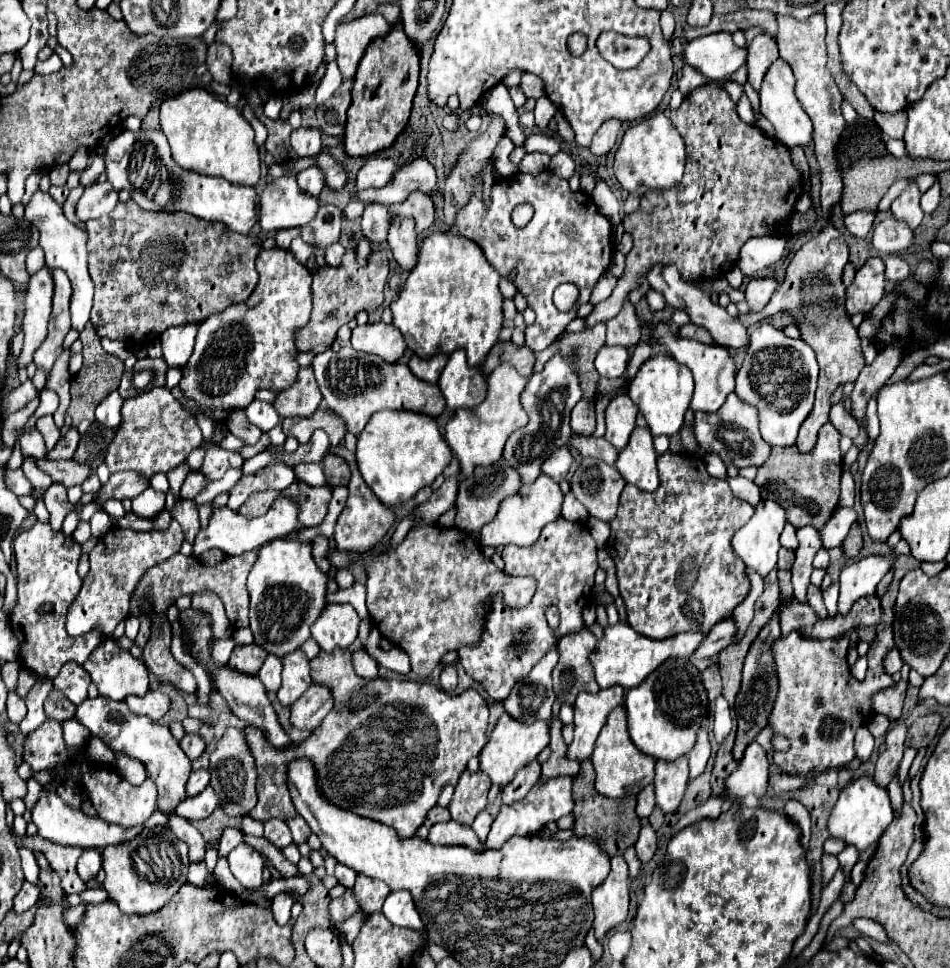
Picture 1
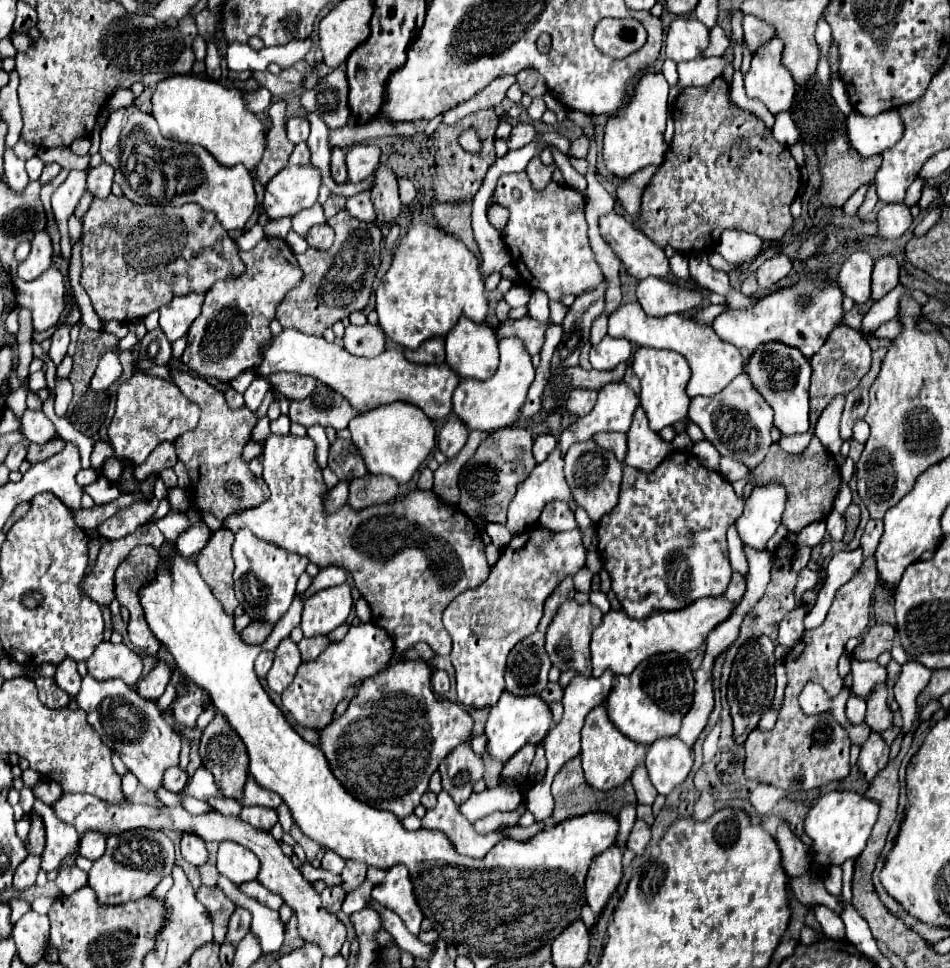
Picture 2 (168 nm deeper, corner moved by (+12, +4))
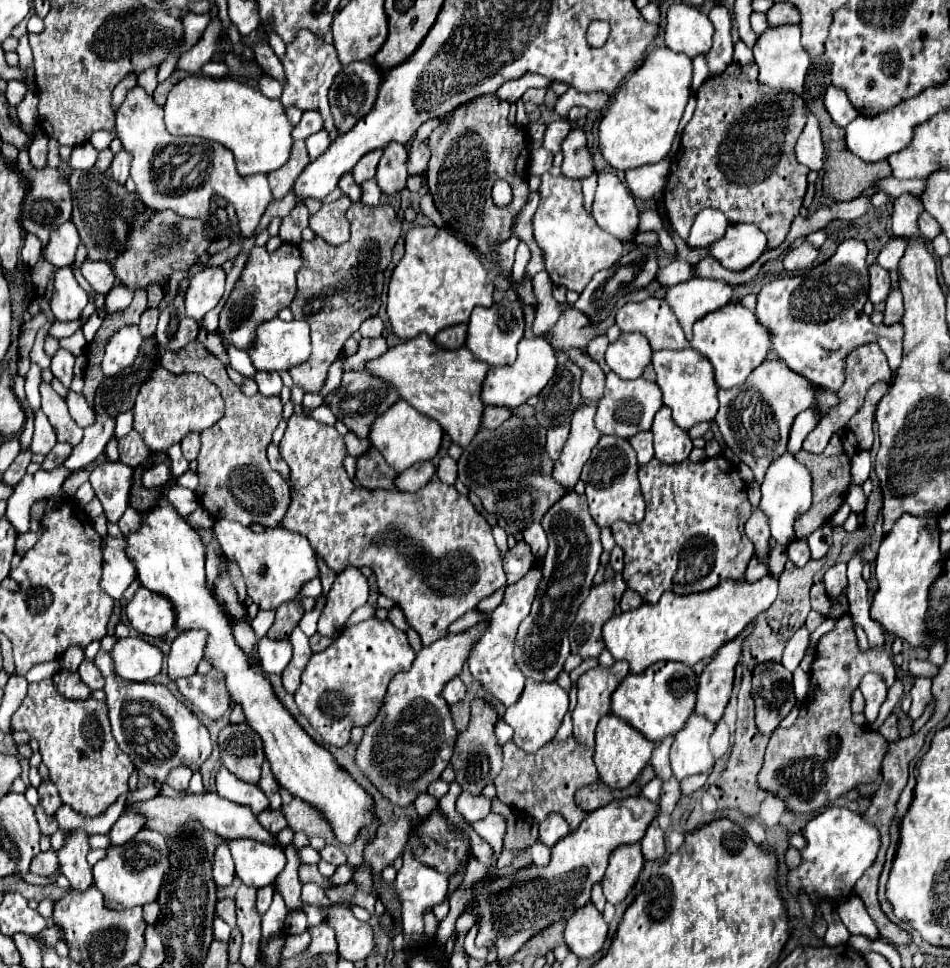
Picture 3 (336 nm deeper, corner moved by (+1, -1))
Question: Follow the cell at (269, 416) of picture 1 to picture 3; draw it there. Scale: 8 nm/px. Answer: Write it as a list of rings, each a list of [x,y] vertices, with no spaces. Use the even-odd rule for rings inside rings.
[[[256,371],[254,381],[258,383],[258,391],[262,395],[276,395],[282,389],[282,379],[276,371]]]

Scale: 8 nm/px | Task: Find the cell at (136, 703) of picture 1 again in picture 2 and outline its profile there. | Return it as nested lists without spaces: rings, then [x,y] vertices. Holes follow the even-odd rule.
[[[157,664],[153,668],[153,672],[149,672],[143,680],[137,682],[135,692],[145,700],[157,700],[165,692],[165,686],[169,682],[169,674],[171,672],[169,672],[167,664]]]

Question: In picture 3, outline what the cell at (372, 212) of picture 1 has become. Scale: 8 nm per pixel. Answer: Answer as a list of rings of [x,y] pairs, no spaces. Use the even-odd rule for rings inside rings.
[[[370,179],[370,181],[362,183],[362,201],[366,205],[378,205],[380,197],[382,197],[382,191],[380,191],[376,179]]]

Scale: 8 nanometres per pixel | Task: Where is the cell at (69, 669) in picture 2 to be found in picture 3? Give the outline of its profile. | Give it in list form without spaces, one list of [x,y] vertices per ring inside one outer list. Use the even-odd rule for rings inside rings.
[[[86,659],[86,661],[78,667],[78,673],[80,673],[82,681],[84,681],[92,691],[96,691],[96,689],[102,689],[102,687],[104,687],[104,677],[100,675],[98,667],[94,665],[94,661]]]

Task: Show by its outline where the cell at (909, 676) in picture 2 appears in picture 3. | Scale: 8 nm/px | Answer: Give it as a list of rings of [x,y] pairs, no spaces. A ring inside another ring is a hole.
[[[916,677],[916,683],[910,691],[910,697],[912,697],[912,707],[908,711],[908,717],[910,719],[918,719],[922,713],[924,713],[924,707],[926,703],[930,701],[930,687],[932,687],[932,681],[930,679],[924,679],[924,677]]]

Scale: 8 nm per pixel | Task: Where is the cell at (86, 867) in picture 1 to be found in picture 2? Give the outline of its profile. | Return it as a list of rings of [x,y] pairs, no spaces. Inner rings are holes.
[[[85,832],[85,836],[79,840],[77,854],[89,860],[97,860],[105,852],[105,840],[107,836],[101,836],[101,832]]]

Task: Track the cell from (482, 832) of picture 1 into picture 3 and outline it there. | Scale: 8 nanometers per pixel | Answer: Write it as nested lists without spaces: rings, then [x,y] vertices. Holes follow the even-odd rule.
[[[462,791],[456,799],[456,811],[468,823],[484,819],[490,813],[490,799],[486,799],[484,795],[472,795],[468,791]]]

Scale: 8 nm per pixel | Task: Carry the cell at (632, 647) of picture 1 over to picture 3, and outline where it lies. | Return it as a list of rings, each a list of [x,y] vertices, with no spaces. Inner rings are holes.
[[[772,575],[748,583],[746,579],[724,579],[716,587],[690,595],[664,593],[656,605],[642,603],[638,609],[610,617],[604,623],[604,641],[616,661],[626,659],[632,673],[642,673],[658,661],[680,661],[696,665],[710,659],[724,643],[736,639],[748,623],[764,613],[778,593],[778,581]]]

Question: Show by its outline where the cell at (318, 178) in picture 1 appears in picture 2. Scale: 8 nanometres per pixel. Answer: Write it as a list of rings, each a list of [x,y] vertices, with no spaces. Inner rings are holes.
[[[297,144],[291,158],[289,158],[289,164],[295,164],[295,166],[305,166],[309,164],[309,148],[307,144]]]

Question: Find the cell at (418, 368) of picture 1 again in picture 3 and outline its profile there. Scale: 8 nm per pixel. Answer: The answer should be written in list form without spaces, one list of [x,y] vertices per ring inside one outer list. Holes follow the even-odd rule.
[[[466,323],[452,325],[448,329],[442,329],[436,335],[436,341],[440,341],[440,345],[444,345],[444,347],[456,349],[456,347],[462,347],[466,343],[466,333],[468,333],[468,325]]]

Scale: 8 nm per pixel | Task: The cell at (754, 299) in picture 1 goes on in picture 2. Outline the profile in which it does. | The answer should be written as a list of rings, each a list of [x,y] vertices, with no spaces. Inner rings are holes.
[[[789,256],[767,258],[755,272],[757,284],[761,288],[771,288],[773,284],[777,284],[781,278],[785,278],[791,272],[791,264],[793,264],[793,260]]]

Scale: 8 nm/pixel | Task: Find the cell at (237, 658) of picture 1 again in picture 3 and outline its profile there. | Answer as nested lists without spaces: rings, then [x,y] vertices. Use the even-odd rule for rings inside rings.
[[[300,599],[280,605],[280,609],[276,609],[276,621],[274,621],[272,629],[268,631],[268,635],[272,635],[274,639],[288,639],[304,613],[306,611],[304,611]]]

